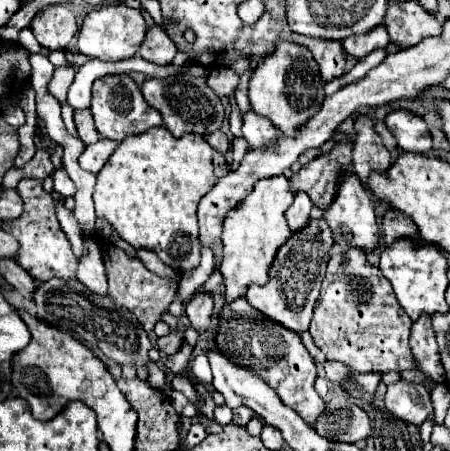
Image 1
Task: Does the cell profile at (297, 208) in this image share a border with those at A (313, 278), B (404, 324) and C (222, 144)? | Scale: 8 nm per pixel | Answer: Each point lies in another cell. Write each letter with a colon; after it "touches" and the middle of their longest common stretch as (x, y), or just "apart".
A: touches (303, 228)
B: apart
C: apart

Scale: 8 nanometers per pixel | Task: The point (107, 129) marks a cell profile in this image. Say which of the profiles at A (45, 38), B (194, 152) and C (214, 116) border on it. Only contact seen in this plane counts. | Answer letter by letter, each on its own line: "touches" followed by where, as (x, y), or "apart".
A: apart
B: touches (140, 133)
C: touches (151, 106)

